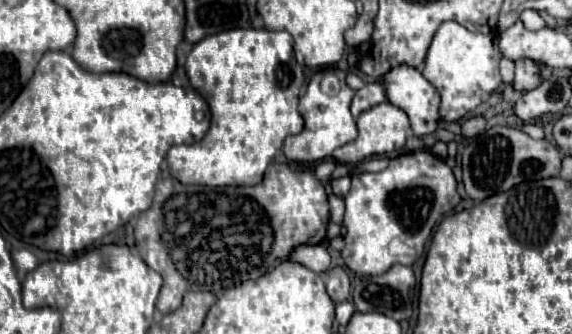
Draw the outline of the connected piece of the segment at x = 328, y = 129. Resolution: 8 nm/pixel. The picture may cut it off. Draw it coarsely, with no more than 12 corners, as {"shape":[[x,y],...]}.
{"shape":[[320,72],[300,98],[304,130],[284,140],[296,162],[328,158],[356,140],[354,90],[320,90]]}

